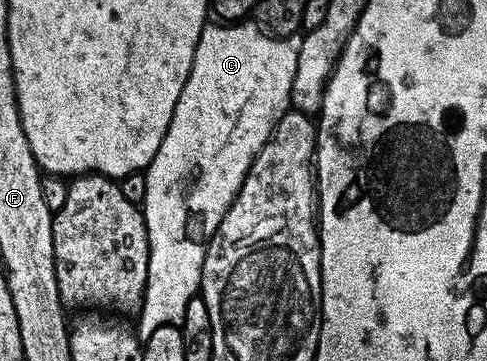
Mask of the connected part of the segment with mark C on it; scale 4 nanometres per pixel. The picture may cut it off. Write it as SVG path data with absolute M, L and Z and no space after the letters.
M249 19L216 24L206 24L199 35L191 75L187 75L187 83L183 83L183 95L179 95L179 103L175 103L167 135L163 135L163 143L159 143L159 151L155 151L155 159L151 159L143 171L143 212L149 240L149 262L145 298L141 301L135 324L135 332L141 339L164 325L180 326L187 303L198 296L201 288L206 244L233 206L251 163L269 142L273 128L291 109L289 96L291 83L295 83L295 67L299 64L301 37L278 37Z

